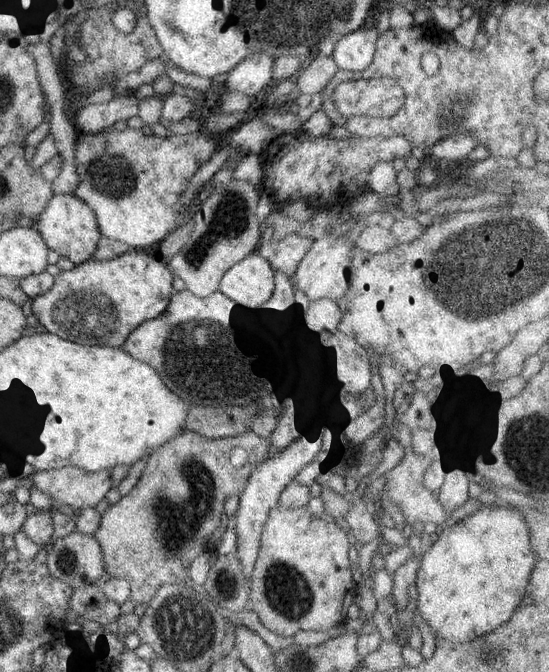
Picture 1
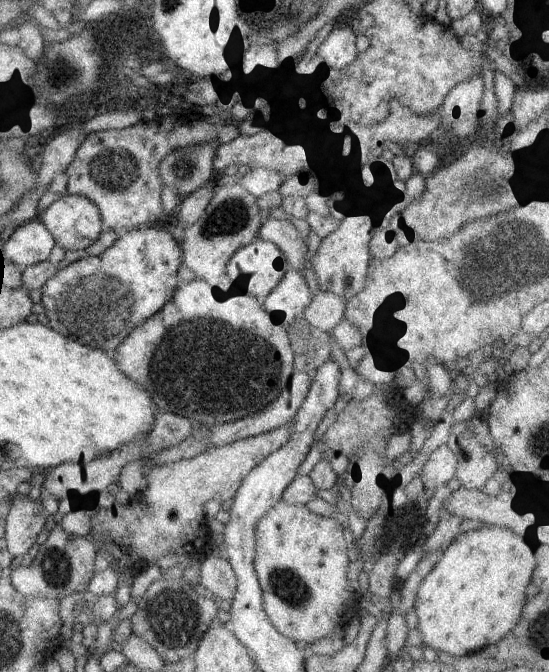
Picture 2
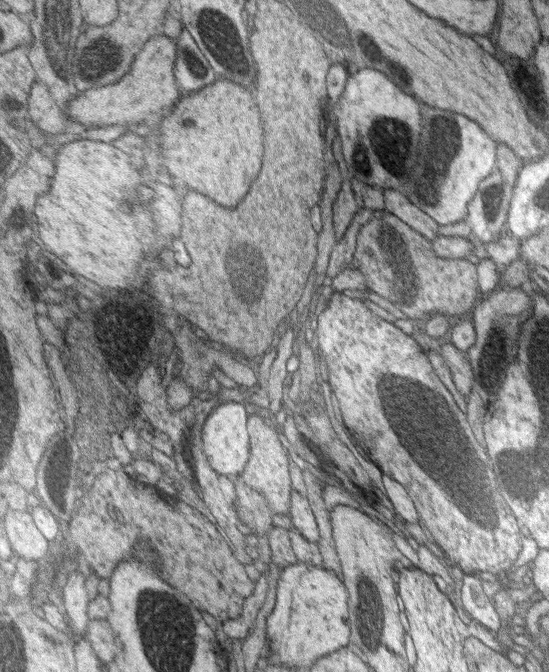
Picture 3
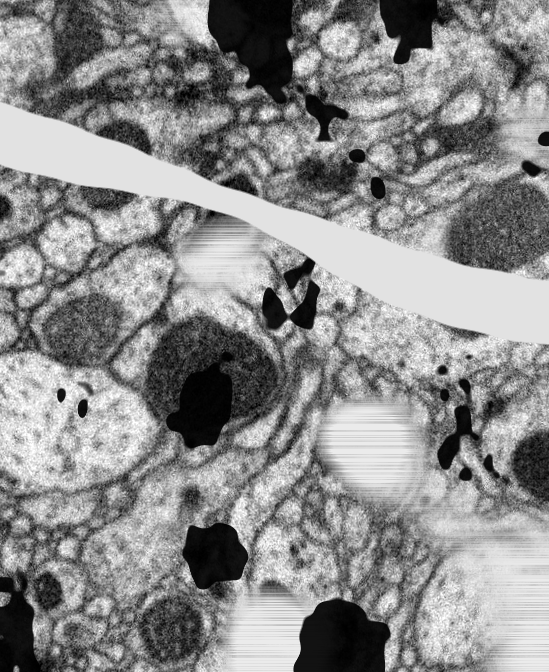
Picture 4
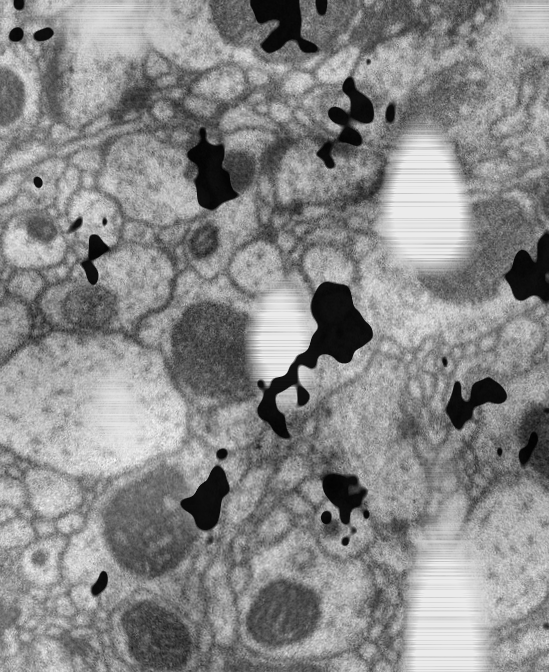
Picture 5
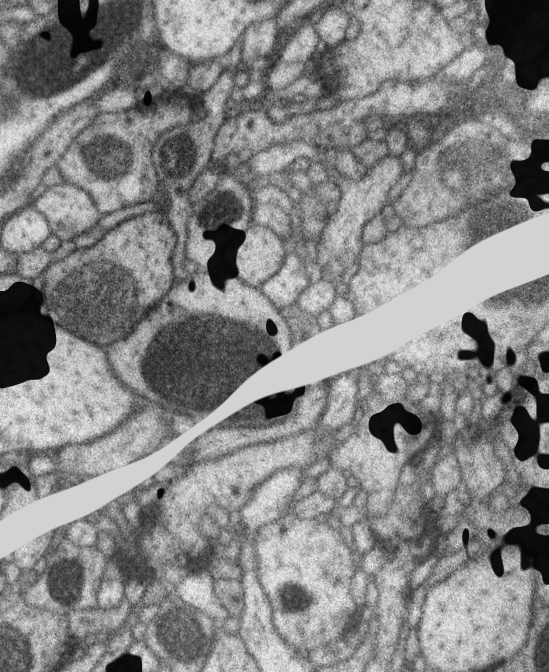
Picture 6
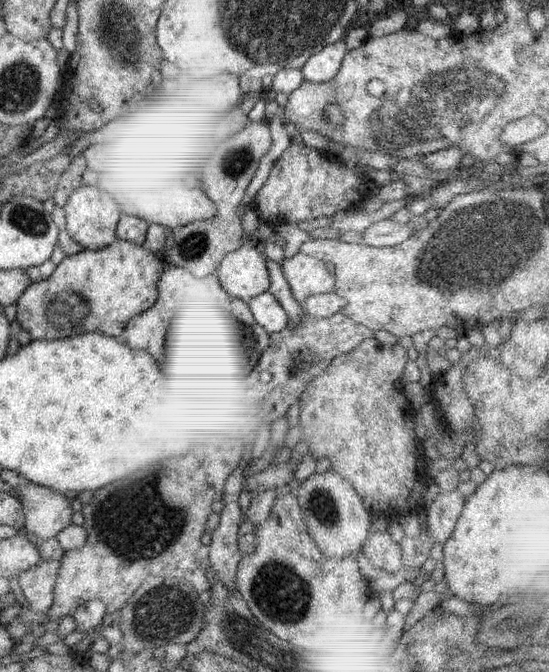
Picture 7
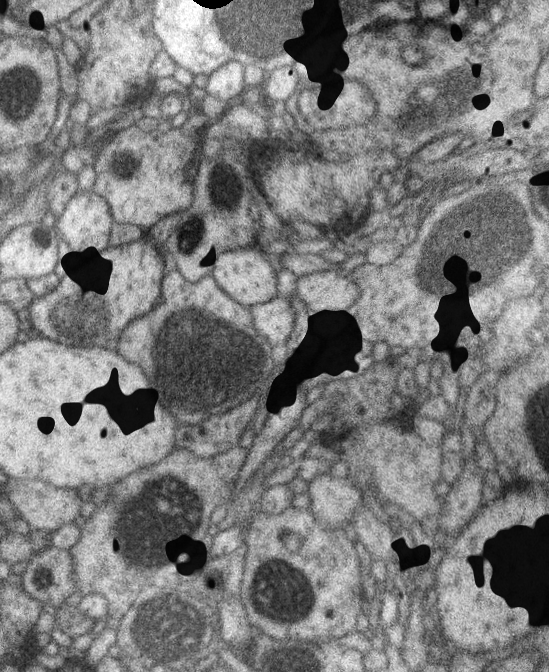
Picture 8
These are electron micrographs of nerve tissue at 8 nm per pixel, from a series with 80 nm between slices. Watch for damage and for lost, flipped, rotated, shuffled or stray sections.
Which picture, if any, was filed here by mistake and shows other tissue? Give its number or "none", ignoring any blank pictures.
3

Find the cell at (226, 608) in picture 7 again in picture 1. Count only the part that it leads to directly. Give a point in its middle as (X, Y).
(324, 664)

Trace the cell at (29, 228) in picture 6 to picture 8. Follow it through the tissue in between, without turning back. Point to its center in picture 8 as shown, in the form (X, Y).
(32, 251)

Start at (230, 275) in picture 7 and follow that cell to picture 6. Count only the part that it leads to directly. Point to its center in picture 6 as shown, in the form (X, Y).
(254, 256)

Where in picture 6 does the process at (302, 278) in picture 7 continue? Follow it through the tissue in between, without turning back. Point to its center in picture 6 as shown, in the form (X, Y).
(340, 245)

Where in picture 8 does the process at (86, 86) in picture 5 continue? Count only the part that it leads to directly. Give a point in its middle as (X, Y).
(121, 48)

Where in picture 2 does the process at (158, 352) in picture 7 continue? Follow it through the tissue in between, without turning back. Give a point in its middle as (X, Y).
(213, 355)

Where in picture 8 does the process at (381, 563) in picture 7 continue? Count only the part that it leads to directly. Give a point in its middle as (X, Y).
(379, 539)

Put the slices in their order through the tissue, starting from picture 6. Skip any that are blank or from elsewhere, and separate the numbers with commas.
6, 2, 4, 1, 8, 5, 7

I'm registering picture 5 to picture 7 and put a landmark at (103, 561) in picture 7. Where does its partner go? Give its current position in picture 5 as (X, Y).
(98, 557)

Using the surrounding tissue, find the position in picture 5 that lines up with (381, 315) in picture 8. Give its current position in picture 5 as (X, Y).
(384, 302)

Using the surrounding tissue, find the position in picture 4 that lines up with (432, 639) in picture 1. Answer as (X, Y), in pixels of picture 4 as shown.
(435, 664)

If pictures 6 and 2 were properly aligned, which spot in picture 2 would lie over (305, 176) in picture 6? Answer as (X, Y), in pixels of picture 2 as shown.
(312, 190)

